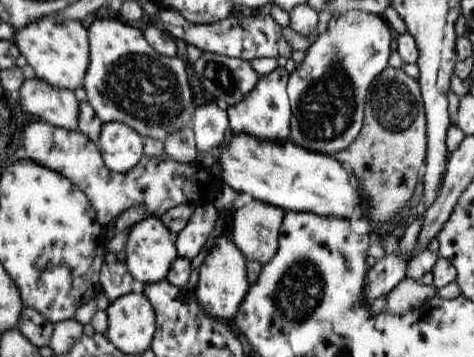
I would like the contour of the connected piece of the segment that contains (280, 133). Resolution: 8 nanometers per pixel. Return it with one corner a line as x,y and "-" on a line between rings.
276,67
270,73
259,75
254,88
250,90
242,101
223,106
230,121
229,132
251,134
263,141
288,141
290,128
290,106
285,89
288,73
284,67

